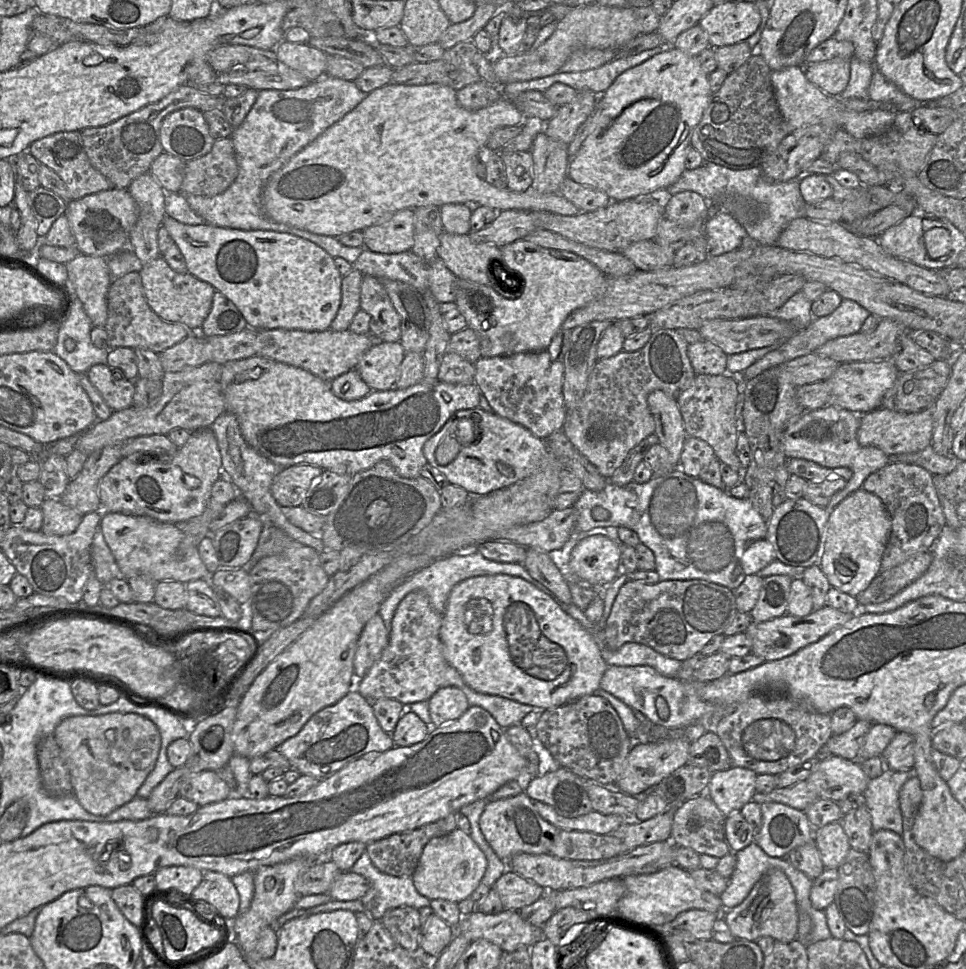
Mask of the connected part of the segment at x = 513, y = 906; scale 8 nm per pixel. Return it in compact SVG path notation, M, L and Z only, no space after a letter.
M509 869L491 888L498 894L505 910L519 911L523 907L531 905L546 893L546 890L540 885Z

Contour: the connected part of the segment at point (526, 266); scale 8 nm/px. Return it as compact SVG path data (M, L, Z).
M518 239L499 248L503 265L518 275L517 286L514 289L519 285L519 293L514 295L515 298L508 298L489 286L465 279L457 279L455 286L454 302L464 316L467 326L476 332L482 357L547 350L567 316L599 297L606 289L607 275L588 260L572 252L543 248L526 239Z

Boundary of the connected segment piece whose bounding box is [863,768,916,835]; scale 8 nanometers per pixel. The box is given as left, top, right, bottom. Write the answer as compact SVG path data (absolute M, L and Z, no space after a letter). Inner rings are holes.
M885 770L880 776L870 779L863 793L872 819L872 829L891 830L903 833L903 817L899 805L899 792L903 784L915 777L916 772Z

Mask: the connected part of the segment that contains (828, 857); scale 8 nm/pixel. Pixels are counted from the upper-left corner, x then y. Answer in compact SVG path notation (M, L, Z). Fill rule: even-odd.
M834 822L817 828L813 836L824 867L838 869L851 849L842 824Z

